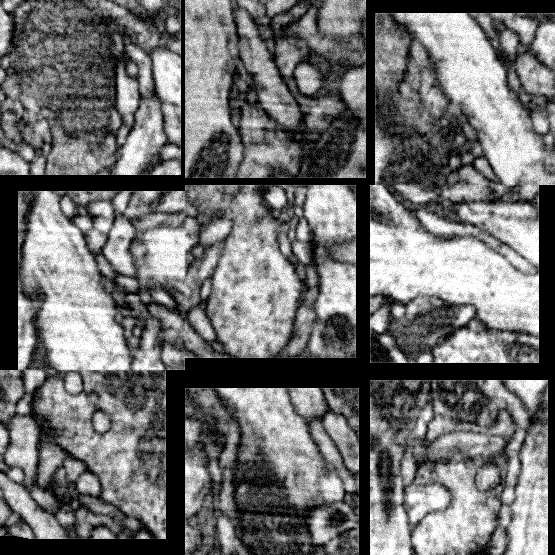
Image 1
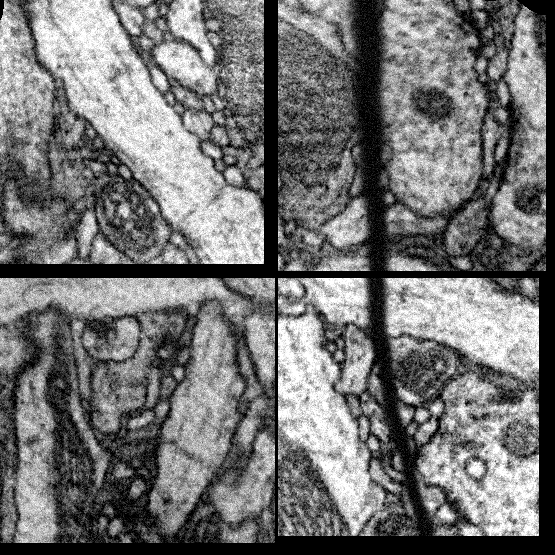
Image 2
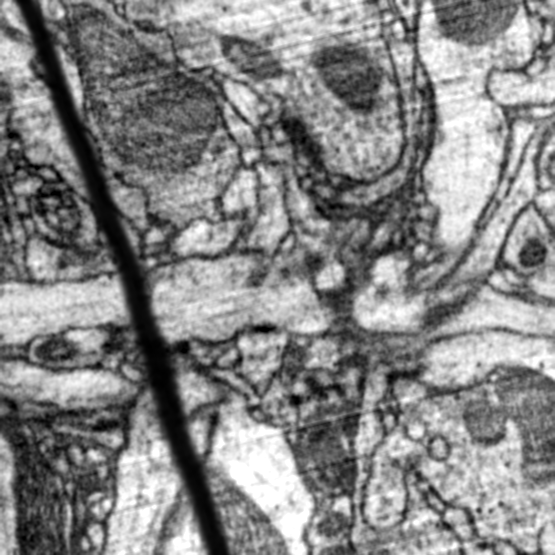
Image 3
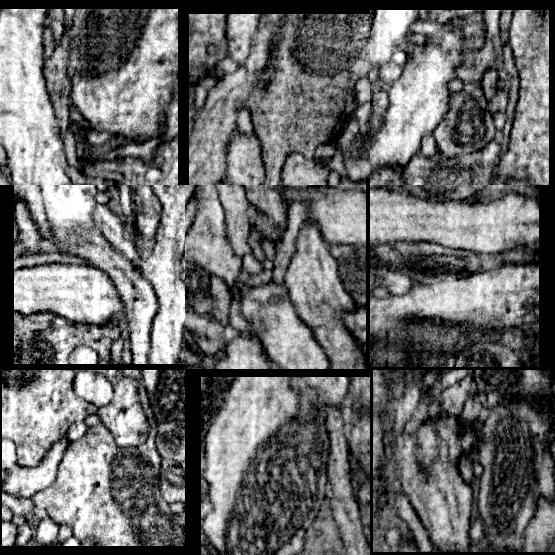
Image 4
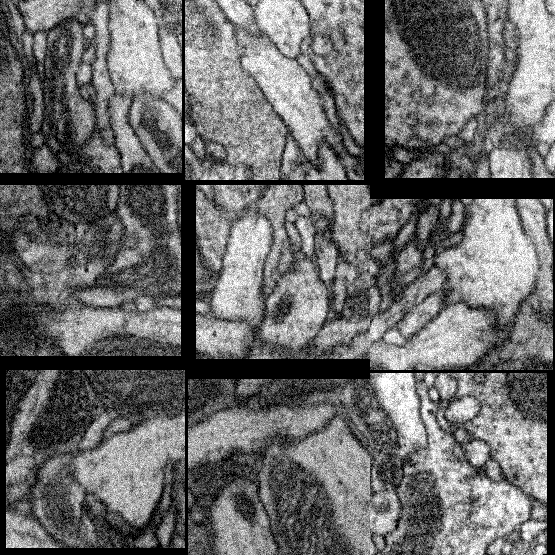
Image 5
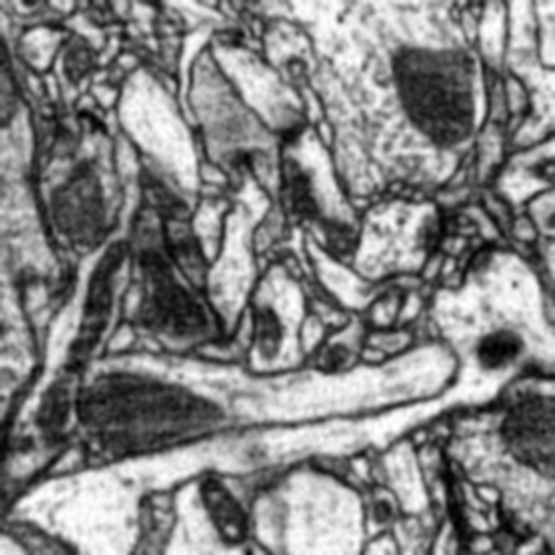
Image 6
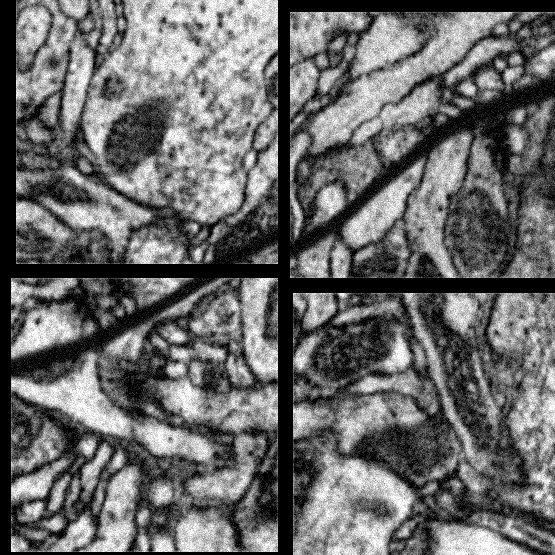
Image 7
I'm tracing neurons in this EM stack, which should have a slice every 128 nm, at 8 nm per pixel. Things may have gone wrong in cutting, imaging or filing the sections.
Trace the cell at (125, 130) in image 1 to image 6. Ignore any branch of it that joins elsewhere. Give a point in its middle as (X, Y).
(356, 294)

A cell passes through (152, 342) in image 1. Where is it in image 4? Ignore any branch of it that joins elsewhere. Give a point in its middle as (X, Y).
(204, 246)

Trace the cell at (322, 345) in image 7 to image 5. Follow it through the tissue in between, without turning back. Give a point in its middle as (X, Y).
(158, 266)

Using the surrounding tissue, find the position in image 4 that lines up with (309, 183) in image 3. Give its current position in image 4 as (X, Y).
(170, 121)

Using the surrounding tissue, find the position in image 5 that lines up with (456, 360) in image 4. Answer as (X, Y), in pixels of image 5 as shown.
(92, 391)

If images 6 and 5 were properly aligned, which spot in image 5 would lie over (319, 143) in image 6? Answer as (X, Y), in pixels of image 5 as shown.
(309, 102)

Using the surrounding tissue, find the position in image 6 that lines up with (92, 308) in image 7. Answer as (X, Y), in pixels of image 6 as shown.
(472, 271)

